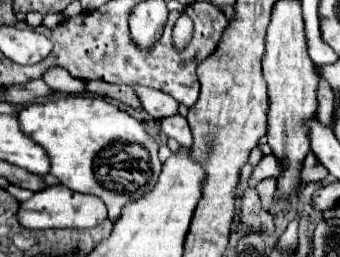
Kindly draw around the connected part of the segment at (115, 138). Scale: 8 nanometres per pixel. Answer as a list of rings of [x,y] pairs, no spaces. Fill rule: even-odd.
[[[64,94],[46,104],[26,106],[18,114],[18,120],[20,120],[20,130],[48,152],[50,174],[54,174],[70,190],[76,190],[82,194],[94,194],[94,196],[102,198],[102,202],[108,208],[108,220],[112,220],[112,222],[116,222],[120,218],[120,212],[128,202],[142,198],[156,184],[156,180],[160,176],[162,162],[158,158],[158,144],[154,142],[154,138],[144,130],[142,122],[138,122],[126,110],[120,110],[118,106],[106,102],[102,96]],[[128,144],[138,144],[142,148],[146,148],[150,154],[150,160],[132,158],[124,150],[124,146],[128,146]]]

